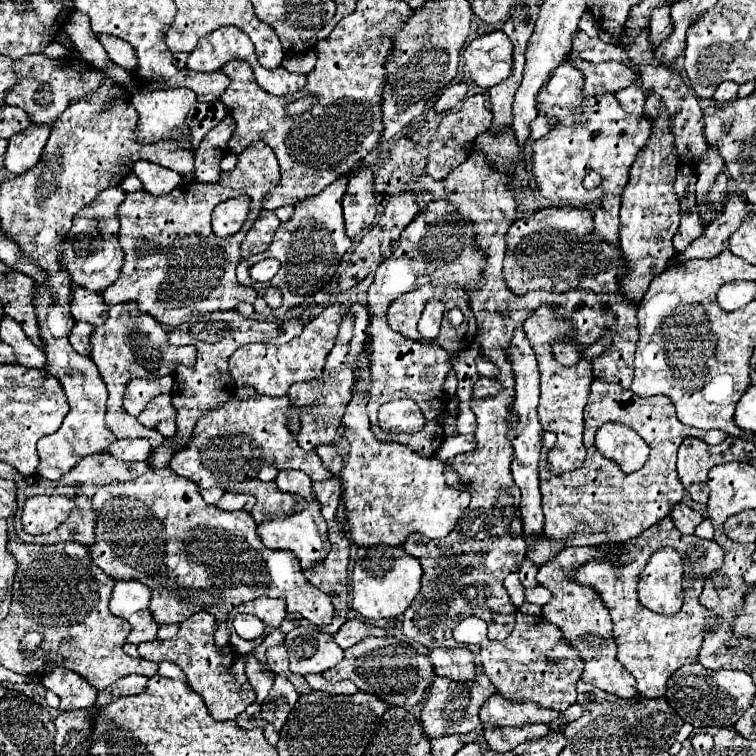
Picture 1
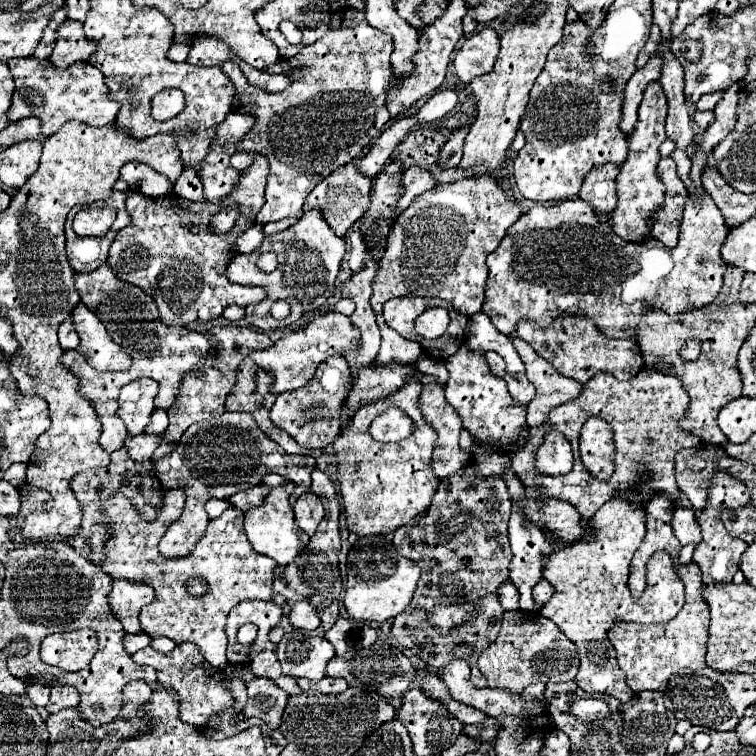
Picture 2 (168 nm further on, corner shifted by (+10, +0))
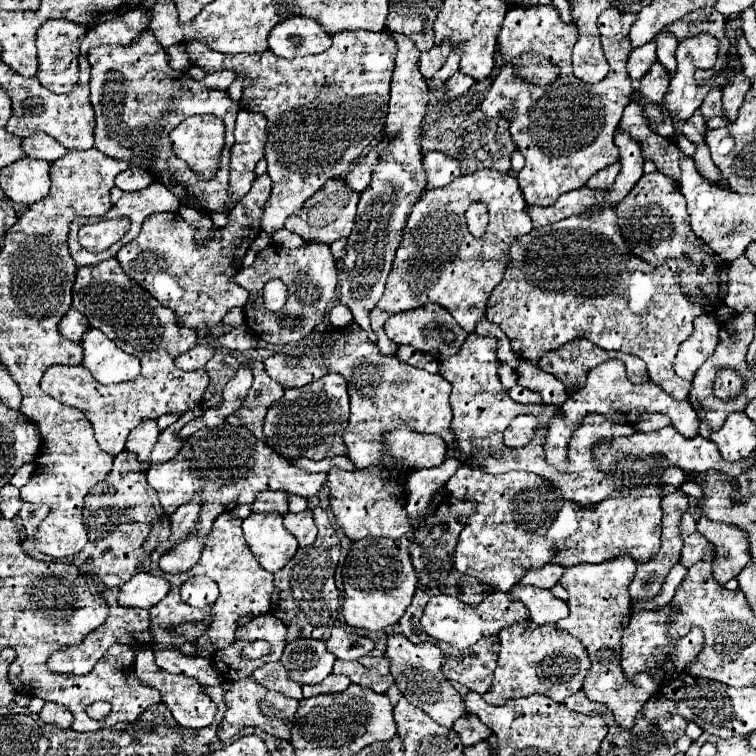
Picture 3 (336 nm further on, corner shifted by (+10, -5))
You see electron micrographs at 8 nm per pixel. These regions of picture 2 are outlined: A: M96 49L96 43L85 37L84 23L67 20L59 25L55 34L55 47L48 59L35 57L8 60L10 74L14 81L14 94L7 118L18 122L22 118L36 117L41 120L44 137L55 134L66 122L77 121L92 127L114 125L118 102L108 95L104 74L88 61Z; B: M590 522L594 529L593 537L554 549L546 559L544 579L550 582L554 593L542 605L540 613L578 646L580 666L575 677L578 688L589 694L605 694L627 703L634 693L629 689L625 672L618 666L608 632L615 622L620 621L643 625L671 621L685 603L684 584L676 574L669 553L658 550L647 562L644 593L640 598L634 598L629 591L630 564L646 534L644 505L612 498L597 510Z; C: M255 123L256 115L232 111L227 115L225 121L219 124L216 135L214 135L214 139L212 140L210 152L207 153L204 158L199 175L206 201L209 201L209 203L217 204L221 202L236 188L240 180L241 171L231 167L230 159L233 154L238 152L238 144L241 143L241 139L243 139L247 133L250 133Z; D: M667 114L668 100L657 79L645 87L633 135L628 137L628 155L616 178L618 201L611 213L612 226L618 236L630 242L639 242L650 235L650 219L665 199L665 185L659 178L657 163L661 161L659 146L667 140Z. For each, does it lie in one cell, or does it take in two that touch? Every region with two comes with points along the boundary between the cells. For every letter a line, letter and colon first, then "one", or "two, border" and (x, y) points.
A: two, border (47, 59), (60, 70), (74, 61), (80, 59), (87, 61)
B: one
C: one
D: one

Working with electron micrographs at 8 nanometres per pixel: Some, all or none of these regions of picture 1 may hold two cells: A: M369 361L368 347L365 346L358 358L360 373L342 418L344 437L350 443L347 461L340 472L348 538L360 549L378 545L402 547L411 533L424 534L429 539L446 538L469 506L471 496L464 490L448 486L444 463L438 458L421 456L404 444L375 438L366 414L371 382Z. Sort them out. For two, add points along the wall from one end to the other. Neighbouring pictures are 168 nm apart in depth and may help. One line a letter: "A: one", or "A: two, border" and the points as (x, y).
A: one

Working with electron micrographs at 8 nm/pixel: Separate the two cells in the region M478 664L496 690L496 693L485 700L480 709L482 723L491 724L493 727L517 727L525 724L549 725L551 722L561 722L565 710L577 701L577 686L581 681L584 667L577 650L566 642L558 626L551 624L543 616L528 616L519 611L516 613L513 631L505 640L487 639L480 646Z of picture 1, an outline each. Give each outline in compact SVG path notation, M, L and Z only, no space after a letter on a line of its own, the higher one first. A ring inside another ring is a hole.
M516 613L513 631L505 640L489 639L480 646L478 664L491 680L496 693L512 702L534 702L538 706L564 713L577 701L583 661L563 638L558 626L543 616Z
M493 693L481 705L480 717L482 723L491 724L493 727L517 727L561 722L563 713L538 706L534 702L512 702L502 694Z

